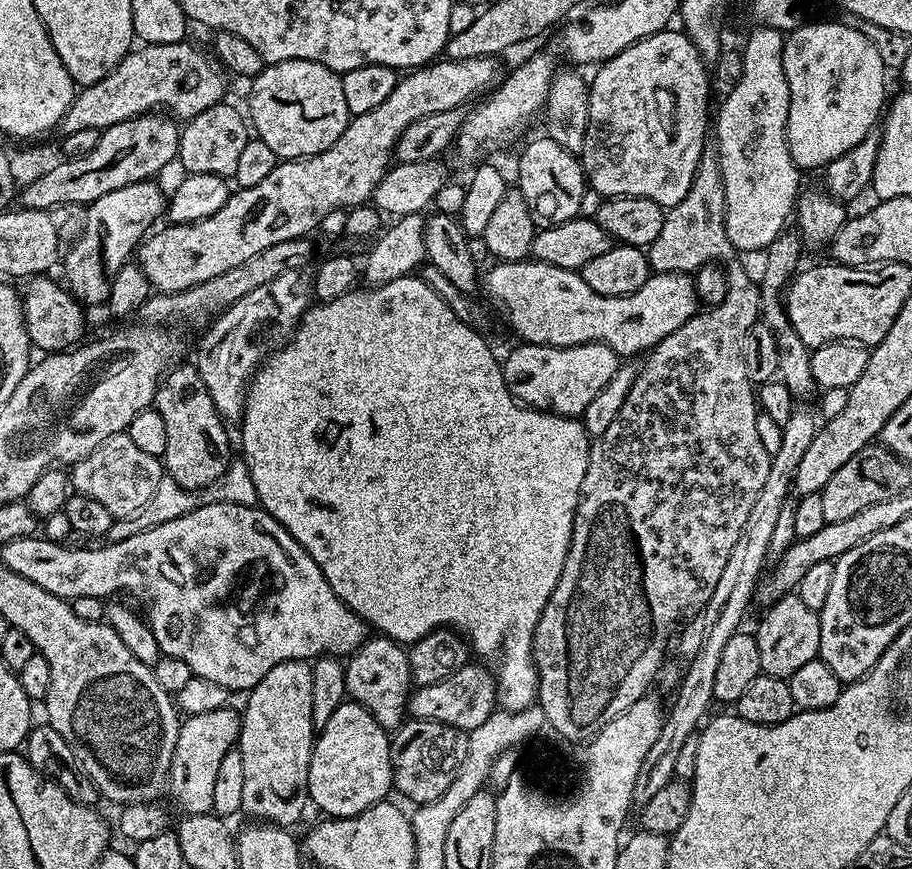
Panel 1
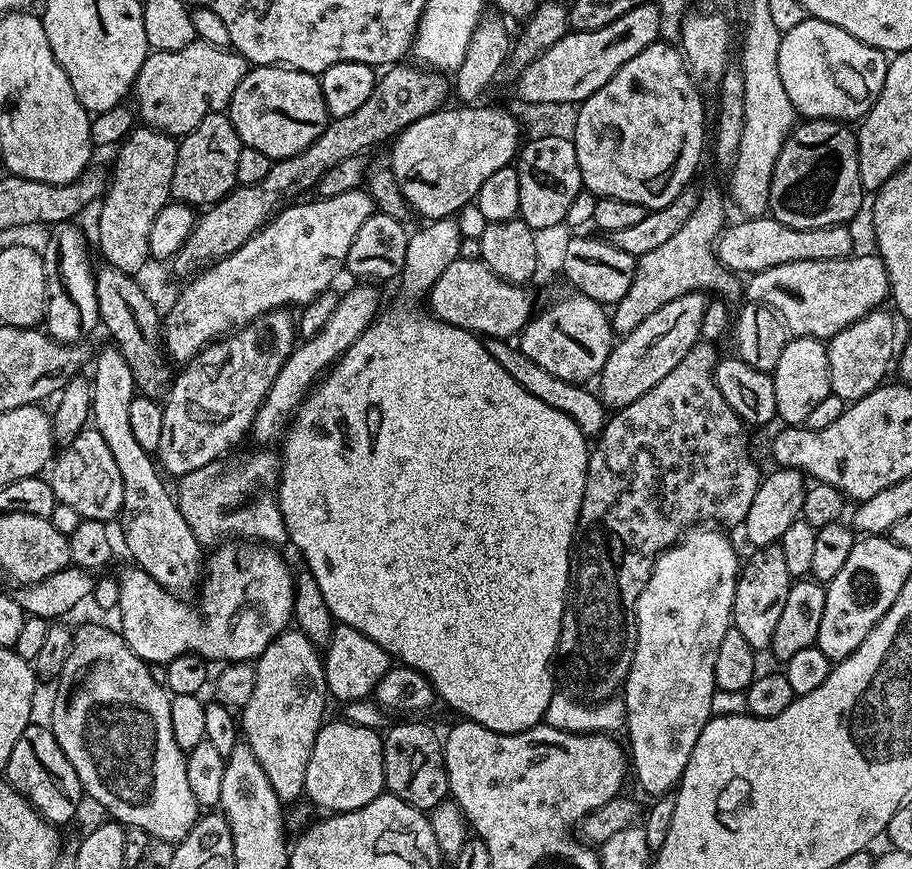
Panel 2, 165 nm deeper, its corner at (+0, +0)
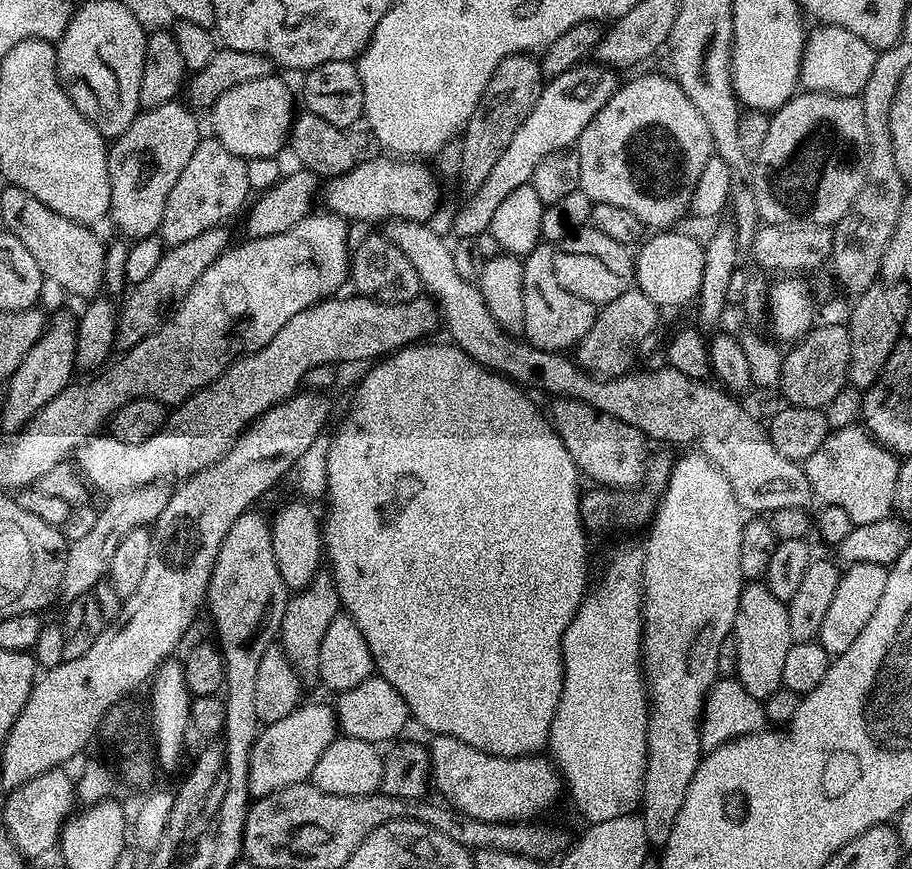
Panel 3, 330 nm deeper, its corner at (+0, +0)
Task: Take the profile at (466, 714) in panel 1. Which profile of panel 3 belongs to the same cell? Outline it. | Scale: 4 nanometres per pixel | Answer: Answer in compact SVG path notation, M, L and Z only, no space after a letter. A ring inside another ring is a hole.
M324 702L301 703L286 718L265 725L252 744L248 775L249 795L254 798L269 796L288 785L305 783L311 777L323 751L330 742L336 740L338 733L335 707Z

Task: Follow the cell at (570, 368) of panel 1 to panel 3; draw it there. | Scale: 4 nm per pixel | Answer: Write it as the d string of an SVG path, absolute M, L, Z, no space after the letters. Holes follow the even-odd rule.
M542 242L531 254L523 257L522 302L526 306L526 322L522 336L535 348L567 353L575 349L586 330L594 326L597 309L590 302L578 298L578 294L570 294L570 290L561 286L554 274L555 253L556 249L551 243Z

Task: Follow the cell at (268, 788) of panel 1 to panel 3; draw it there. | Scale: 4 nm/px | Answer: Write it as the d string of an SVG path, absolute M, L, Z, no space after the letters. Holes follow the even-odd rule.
M320 574L304 588L289 595L278 633L278 644L292 667L301 677L315 677L320 670L320 643L334 618L341 615L342 605L331 575Z

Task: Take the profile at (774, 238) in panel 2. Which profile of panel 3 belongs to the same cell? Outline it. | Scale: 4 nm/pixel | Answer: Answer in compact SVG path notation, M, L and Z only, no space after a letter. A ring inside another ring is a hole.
M660 230L649 235L639 245L634 256L634 284L646 298L650 298L661 309L680 308L683 304L691 305L700 295L702 286L702 266L704 265L704 244L696 241L694 237L687 236L677 230Z

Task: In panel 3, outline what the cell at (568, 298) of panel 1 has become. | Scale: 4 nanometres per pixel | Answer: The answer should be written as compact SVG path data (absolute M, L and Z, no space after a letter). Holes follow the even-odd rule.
M424 294L405 304L379 304L377 300L369 300L366 296L351 295L345 300L325 298L320 303L294 314L294 318L290 318L290 322L286 322L286 326L282 326L282 330L278 330L278 334L274 334L274 338L270 338L266 346L262 346L257 352L241 356L217 380L198 389L189 400L179 405L173 411L176 413L167 417L164 427L146 438L146 442L122 442L110 434L89 436L74 452L74 468L82 477L83 483L89 489L97 488L98 491L105 492L105 497L111 498L129 488L145 488L147 484L169 482L168 480L184 481L221 460L244 429L263 412L296 395L304 384L304 376L314 366L343 366L352 364L355 360L375 361L385 354L395 352L397 348L411 346L431 337L428 335L435 330L436 324L438 328L441 323L436 301Z

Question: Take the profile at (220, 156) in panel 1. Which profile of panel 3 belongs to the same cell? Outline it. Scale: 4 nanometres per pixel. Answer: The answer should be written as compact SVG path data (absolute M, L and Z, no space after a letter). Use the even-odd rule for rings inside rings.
M215 138L201 139L190 162L186 162L186 170L178 174L178 182L174 182L170 198L166 198L166 210L162 210L158 233L165 245L190 242L190 238L198 238L202 230L221 227L228 222L224 220L230 219L240 207L243 209L252 192L250 178L246 178L247 165L244 157L230 154L230 150Z

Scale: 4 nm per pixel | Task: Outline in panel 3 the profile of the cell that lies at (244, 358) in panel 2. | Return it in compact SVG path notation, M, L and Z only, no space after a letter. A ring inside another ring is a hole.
M163 483L147 484L145 488L129 488L107 501L105 508L98 511L98 522L82 538L71 541L66 554L66 570L60 583L65 601L87 596L96 585L105 579L110 570L110 558L118 550L118 542L130 534L130 530L152 526L162 510L166 509L169 489Z

